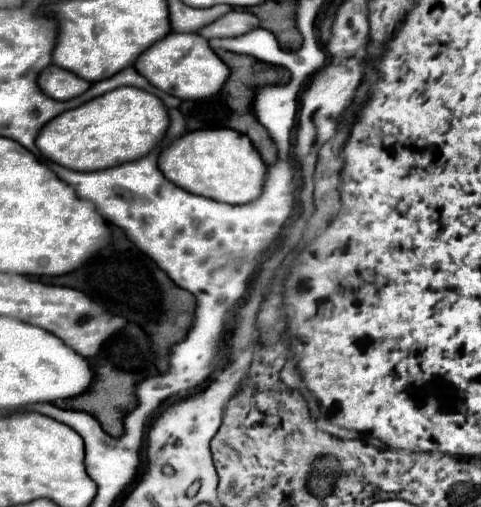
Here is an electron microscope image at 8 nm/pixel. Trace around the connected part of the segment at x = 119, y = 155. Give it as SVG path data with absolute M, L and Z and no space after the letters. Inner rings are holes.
M126 86L56 116L40 130L36 144L46 158L66 168L94 172L148 156L164 140L168 126L168 108L158 96Z

